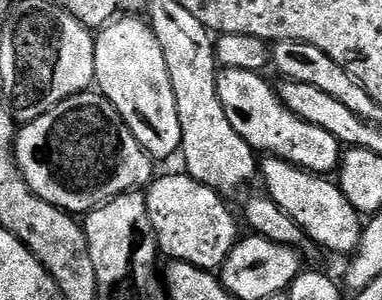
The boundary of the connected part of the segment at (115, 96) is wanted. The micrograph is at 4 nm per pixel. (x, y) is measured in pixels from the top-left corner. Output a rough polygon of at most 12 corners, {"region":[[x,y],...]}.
{"region":[[143,17],[95,35],[94,86],[152,160],[180,154],[177,97]]}

